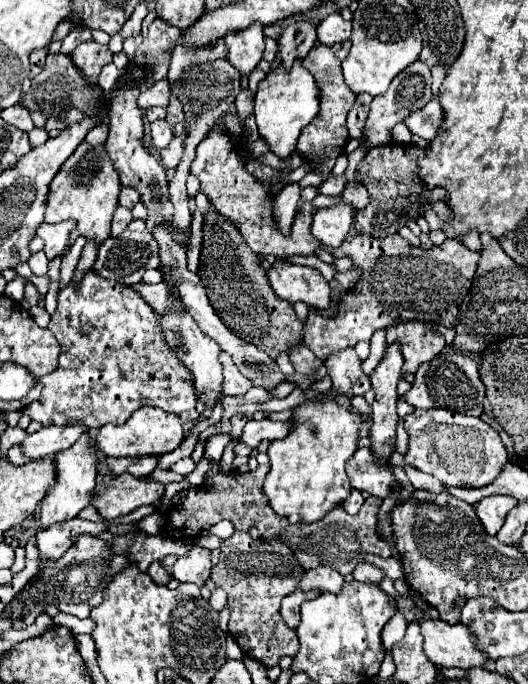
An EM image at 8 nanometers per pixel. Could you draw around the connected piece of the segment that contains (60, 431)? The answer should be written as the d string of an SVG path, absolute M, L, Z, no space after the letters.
M83 424L45 426L39 432L29 434L21 446L27 458L53 458L57 452L71 448L85 432L89 432L89 428Z

